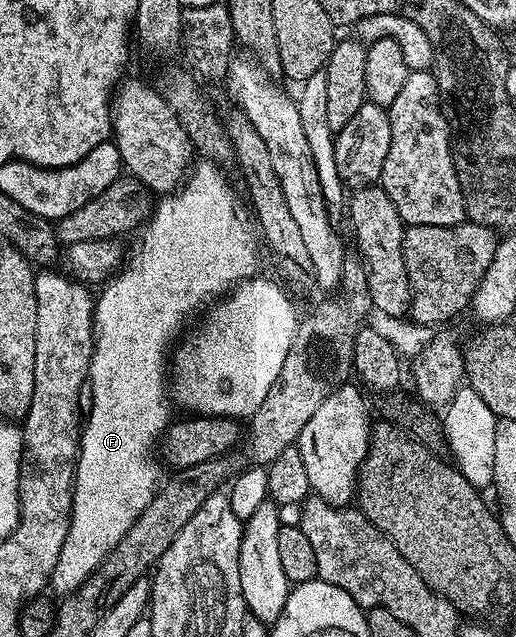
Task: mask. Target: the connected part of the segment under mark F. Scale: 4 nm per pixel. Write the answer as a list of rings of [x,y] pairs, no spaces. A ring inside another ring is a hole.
[[[198,163],[193,165],[181,187],[163,195],[159,199],[162,201],[153,205],[146,223],[140,229],[142,237],[134,253],[131,256],[129,253],[117,275],[96,296],[92,325],[94,352],[90,355],[88,377],[90,413],[87,416],[85,413],[80,428],[68,534],[64,538],[64,546],[60,546],[60,558],[56,558],[49,582],[49,587],[55,588],[62,598],[75,592],[110,557],[112,550],[120,546],[128,530],[132,530],[134,523],[144,514],[144,510],[148,510],[160,491],[158,479],[162,472],[154,457],[154,443],[163,439],[172,423],[168,361],[186,319],[193,312],[200,311],[209,300],[217,301],[242,281],[255,279],[259,275],[260,228],[254,212],[245,199],[242,201],[238,197],[237,190],[230,185],[229,178],[222,173],[224,171],[218,164]]]

